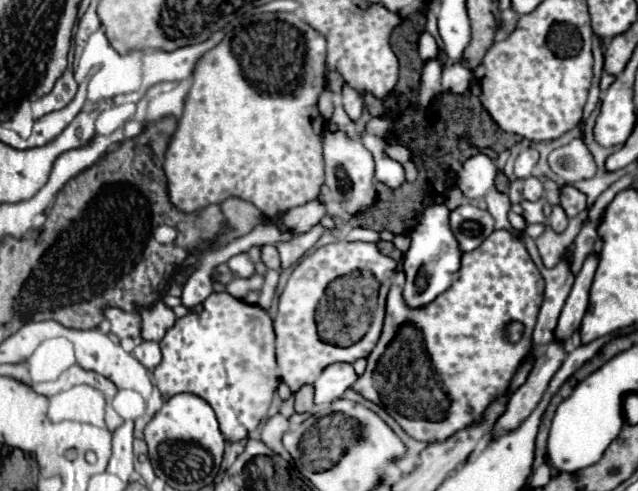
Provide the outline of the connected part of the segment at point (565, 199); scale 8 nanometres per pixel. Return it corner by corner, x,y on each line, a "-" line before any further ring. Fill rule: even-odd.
572,185
560,187
560,205
564,207
568,217
574,217
574,215
578,215
580,211
584,211
588,207
586,195
582,191
578,191
576,187
572,187

